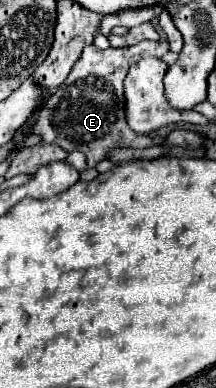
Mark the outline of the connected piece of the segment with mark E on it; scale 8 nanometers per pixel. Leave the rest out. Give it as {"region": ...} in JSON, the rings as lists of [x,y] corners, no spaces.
{"region":[[[149,40],[129,48],[99,50],[97,46],[85,46],[81,58],[73,66],[67,80],[57,88],[57,92],[49,98],[49,102],[41,110],[37,124],[33,126],[33,132],[39,134],[43,142],[55,142],[67,152],[73,150],[83,152],[87,156],[89,168],[95,168],[99,162],[103,162],[115,148],[159,146],[163,142],[161,138],[137,134],[127,126],[123,80],[131,64],[149,56],[161,58],[163,54],[167,54],[167,50],[169,50],[167,42],[149,42]]]}

